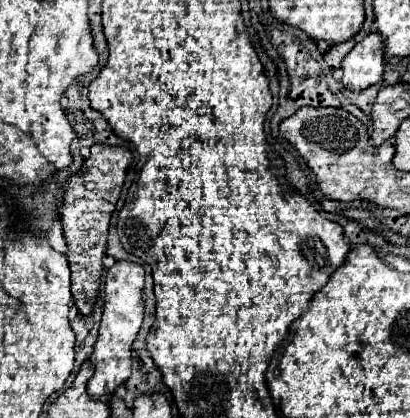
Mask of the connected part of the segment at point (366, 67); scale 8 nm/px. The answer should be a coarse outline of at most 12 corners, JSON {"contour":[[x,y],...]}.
{"contour":[[372,32],[342,60],[342,84],[362,92],[384,72],[382,36]]}

